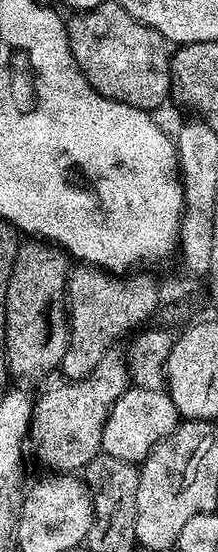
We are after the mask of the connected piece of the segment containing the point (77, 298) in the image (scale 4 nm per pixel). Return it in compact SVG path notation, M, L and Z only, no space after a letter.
M85 265L70 268L67 277L67 322L71 336L61 368L64 380L88 379L103 359L112 354L114 347L111 346L122 335L130 336L136 329L142 328L147 323L146 319L160 306L149 278L123 278L127 277L117 278Z

